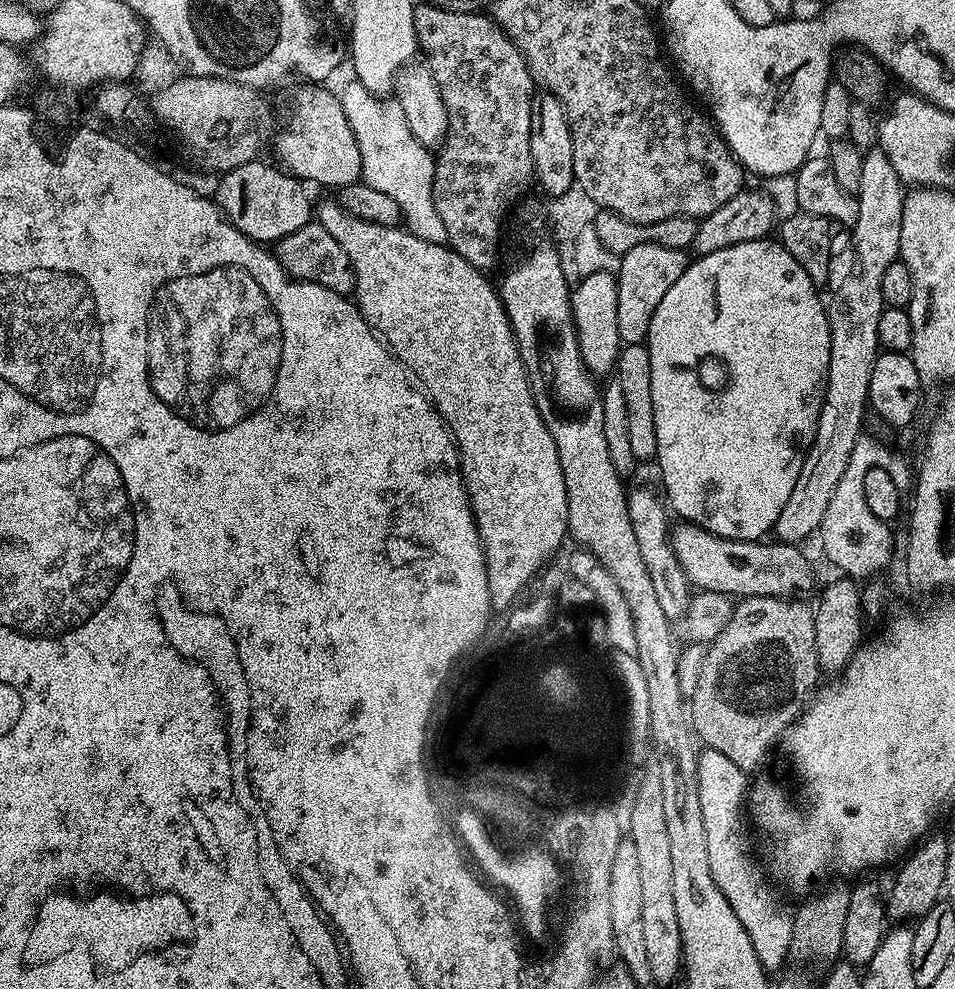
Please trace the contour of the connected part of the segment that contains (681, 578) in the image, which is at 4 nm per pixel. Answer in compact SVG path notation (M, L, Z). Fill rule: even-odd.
M648 488L631 489L628 492L630 526L634 526L634 538L638 541L638 551L642 554L642 562L646 562L650 582L654 582L654 591L658 593L662 614L666 614L669 620L676 622L683 617L688 608L690 585L672 549L670 523L668 524L669 509L661 497L660 500Z

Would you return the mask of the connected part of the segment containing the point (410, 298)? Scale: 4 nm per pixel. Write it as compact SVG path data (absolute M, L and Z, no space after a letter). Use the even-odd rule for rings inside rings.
M335 199L317 203L314 208L315 219L327 232L334 234L338 246L346 250L350 258L350 266L354 270L356 287L354 289L354 303L360 313L366 318L371 328L375 328L376 335L388 345L393 356L408 369L409 373L418 381L429 400L436 406L448 429L452 431L452 438L456 442L456 449L460 452L460 472L464 476L464 488L468 492L468 500L472 503L472 516L476 520L476 528L480 532L480 542L484 549L484 561L488 567L488 589L492 599L493 609L508 610L517 603L518 597L529 587L530 581L541 571L543 564L552 556L552 551L563 542L568 530L568 503L566 502L566 482L562 478L562 462L558 458L558 450L554 446L554 438L550 438L550 430L546 430L546 422L538 414L538 406L532 397L532 387L528 384L528 371L520 357L520 348L516 344L516 336L508 324L508 315L504 303L500 301L499 291L487 280L481 269L470 266L466 258L462 258L453 248L434 242L426 242L418 238L407 227L388 227L378 225L373 221L359 220Z

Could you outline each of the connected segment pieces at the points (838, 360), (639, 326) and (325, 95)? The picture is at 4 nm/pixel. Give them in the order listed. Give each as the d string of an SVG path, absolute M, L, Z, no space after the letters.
M879 150L864 152L862 162L862 179L860 190L855 193L858 202L858 222L850 225L852 232L852 256L833 255L828 283L826 285L826 307L828 325L830 326L830 370L828 385L822 402L822 410L818 414L816 437L804 456L802 470L798 474L798 482L794 482L794 490L790 490L790 498L786 498L786 506L782 506L782 514L778 514L778 522L774 529L777 541L799 545L808 535L819 533L822 518L826 518L826 506L830 506L830 497L846 470L846 462L850 462L850 454L854 451L854 442L862 435L860 427L864 424L864 411L869 411L868 387L870 386L870 370L874 370L874 362L881 351L878 342L878 318L882 318L885 302L882 298L882 274L886 274L886 266L893 264L900 254L902 238L902 210L904 209L905 185L898 178L894 166L890 166L890 158Z
M658 244L634 246L634 250L619 257L620 272L617 271L615 277L618 282L618 334L621 345L644 344L647 341L650 322L654 322L654 310L658 310L658 302L662 302L670 286L682 278L689 263L690 256L685 249Z
M324 86L300 87L304 88L292 96L292 109L288 112L284 129L274 136L279 163L297 180L309 185L321 184L324 188L339 190L359 181L362 154L358 154L358 142L354 130L350 130L350 122L346 122L339 95L335 91L327 92Z

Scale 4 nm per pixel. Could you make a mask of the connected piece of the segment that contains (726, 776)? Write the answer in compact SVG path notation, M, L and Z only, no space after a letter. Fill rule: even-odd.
M705 747L697 755L697 760L698 798L702 805L702 822L706 826L706 854L710 858L710 874L714 878L718 890L722 890L722 894L730 902L738 922L742 922L750 942L754 942L754 950L758 954L762 966L765 970L780 968L784 964L784 959L789 959L792 950L792 923L794 916L790 908L788 912L787 906L772 893L771 886L764 881L763 870L756 865L755 858L748 853L749 825L747 823L744 825L740 821L740 815L743 812L745 815L746 812L746 797L750 792L749 777L741 768L734 766L734 762L730 762L730 758L726 758L726 754L722 754L710 747Z

